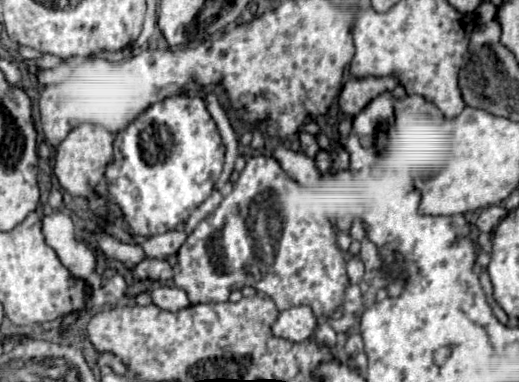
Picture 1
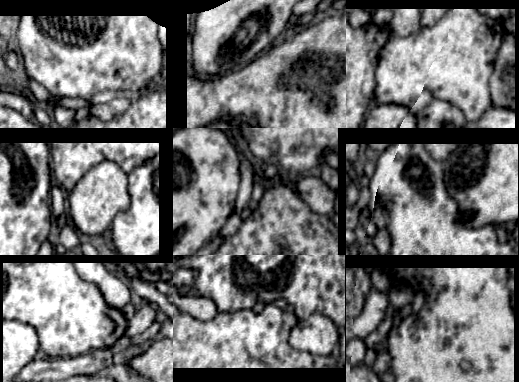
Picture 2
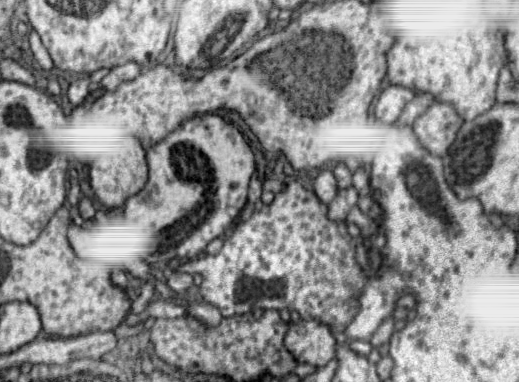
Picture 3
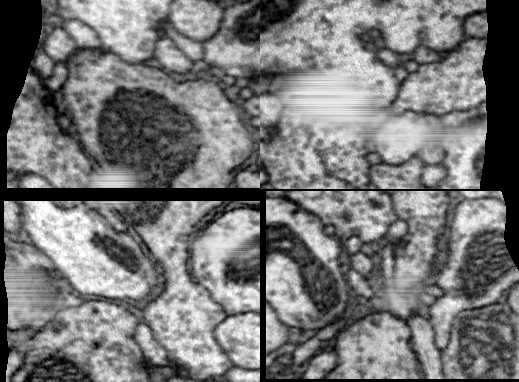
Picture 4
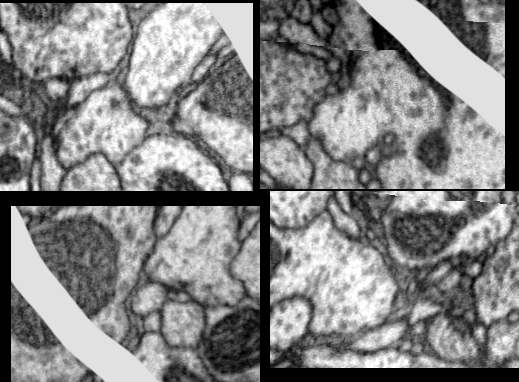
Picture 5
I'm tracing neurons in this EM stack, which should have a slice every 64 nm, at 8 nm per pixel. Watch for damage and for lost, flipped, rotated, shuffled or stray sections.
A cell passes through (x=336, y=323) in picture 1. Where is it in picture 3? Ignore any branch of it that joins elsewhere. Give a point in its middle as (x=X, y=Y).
(x=381, y=336)

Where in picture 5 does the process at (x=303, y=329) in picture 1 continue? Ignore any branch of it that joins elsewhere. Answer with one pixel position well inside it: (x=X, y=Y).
(x=285, y=160)

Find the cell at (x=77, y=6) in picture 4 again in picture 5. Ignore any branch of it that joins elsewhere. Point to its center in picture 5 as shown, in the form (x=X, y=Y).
(x=193, y=260)

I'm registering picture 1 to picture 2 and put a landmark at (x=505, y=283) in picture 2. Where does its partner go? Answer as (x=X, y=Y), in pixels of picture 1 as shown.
(x=477, y=273)

